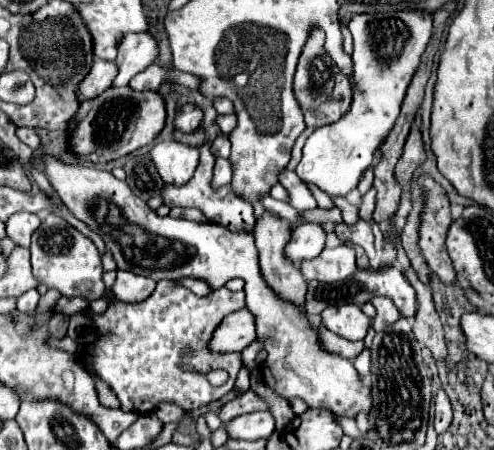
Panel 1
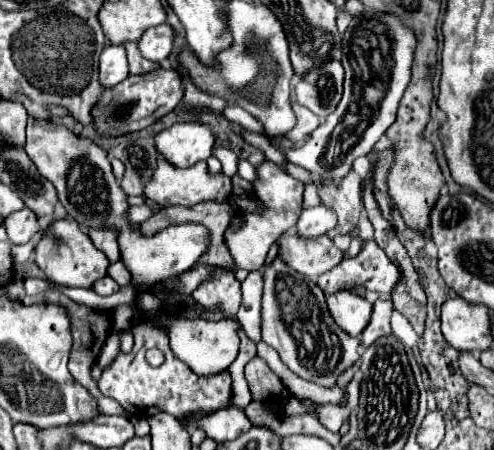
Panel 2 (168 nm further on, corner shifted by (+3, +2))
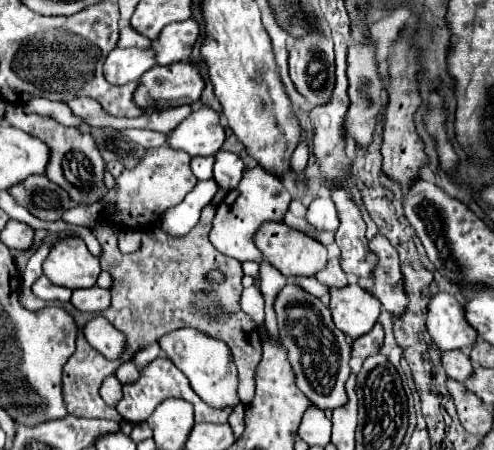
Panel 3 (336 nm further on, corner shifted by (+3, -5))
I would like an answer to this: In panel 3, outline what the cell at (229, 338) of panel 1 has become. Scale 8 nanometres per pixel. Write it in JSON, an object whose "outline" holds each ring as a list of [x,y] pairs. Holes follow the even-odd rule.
{"outline":[[[178,329],[170,335],[164,335],[160,347],[166,353],[166,357],[174,361],[174,365],[188,377],[194,393],[204,403],[208,403],[214,409],[236,407],[240,403],[238,393],[236,393],[238,373],[236,373],[236,367],[232,363],[232,355],[226,343],[222,343],[220,339],[202,335],[200,331],[194,331],[194,329]]]}

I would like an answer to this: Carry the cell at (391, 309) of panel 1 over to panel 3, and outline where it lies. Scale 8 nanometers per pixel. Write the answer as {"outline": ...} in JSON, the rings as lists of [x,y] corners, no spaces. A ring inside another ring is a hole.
{"outline":[[[376,323],[368,333],[364,333],[362,337],[352,341],[352,359],[350,359],[350,367],[354,373],[358,373],[358,369],[362,367],[364,359],[378,353],[378,349],[382,347],[384,341],[384,329],[380,323]]]}

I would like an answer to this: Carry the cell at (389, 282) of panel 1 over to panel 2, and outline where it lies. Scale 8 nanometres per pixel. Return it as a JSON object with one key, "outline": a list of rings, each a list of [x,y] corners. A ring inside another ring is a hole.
{"outline":[[[368,240],[364,244],[364,248],[360,250],[358,256],[354,258],[344,258],[342,264],[338,264],[336,268],[332,268],[330,272],[322,274],[318,278],[318,286],[322,288],[322,292],[326,296],[330,294],[336,294],[340,290],[348,290],[348,292],[354,292],[356,286],[362,286],[366,290],[372,290],[372,292],[384,292],[384,294],[392,294],[394,288],[398,286],[400,282],[400,270],[390,262],[390,258],[382,252],[382,248],[374,242],[374,240]]]}

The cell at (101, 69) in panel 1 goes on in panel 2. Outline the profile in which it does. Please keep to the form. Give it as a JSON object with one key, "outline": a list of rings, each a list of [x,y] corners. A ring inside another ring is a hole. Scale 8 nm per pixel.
{"outline":[[[106,46],[100,54],[100,84],[104,88],[114,88],[128,76],[126,68],[126,50],[124,46]]]}

